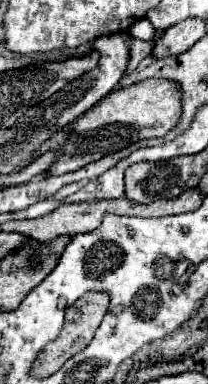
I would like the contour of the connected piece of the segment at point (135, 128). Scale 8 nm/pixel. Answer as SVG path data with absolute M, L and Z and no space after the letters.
M144 79L126 89L116 89L106 95L94 109L90 109L70 125L70 139L60 149L62 155L48 169L48 175L70 173L132 143L164 137L178 125L182 117L182 89L178 85L180 83L168 79Z

